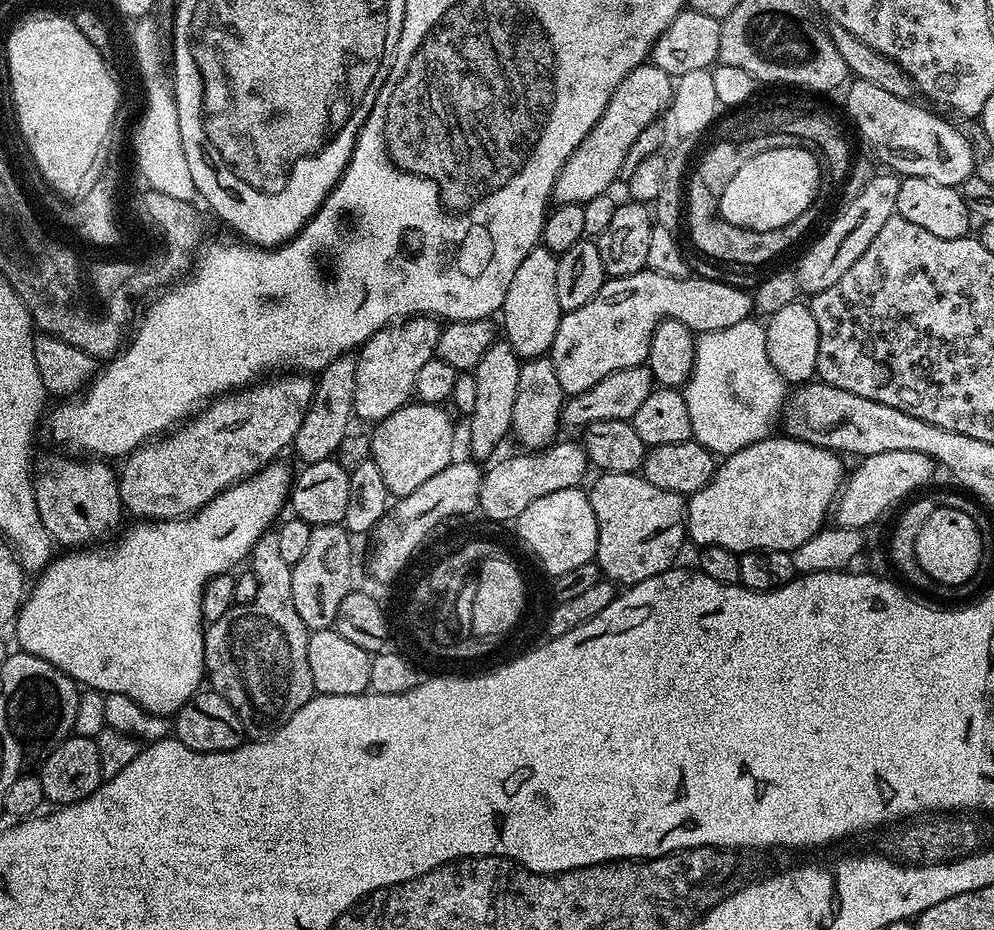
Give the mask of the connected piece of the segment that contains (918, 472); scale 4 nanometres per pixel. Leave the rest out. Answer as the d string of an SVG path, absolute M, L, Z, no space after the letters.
M886 450L886 454L870 454L857 464L860 465L853 472L851 469L847 473L840 494L836 497L834 516L836 512L837 529L864 530L868 524L879 521L880 515L890 511L899 500L907 501L913 494L919 493L923 484L931 482L932 471L938 468L936 461L926 454L910 450Z

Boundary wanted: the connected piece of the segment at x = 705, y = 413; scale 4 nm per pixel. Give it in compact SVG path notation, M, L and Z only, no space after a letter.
M749 318L744 321L742 330L702 332L697 335L694 366L682 391L686 410L690 410L692 439L706 446L717 457L733 456L735 452L754 442L767 440L774 432L772 423L781 419L786 407L790 388L770 363L770 354L766 354L764 330L765 325L759 319Z

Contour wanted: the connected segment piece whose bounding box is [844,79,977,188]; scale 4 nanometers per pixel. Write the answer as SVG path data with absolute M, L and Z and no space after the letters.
M853 79L851 83L847 85L846 93L848 92L848 97L845 98L844 104L848 107L848 116L850 119L856 123L856 128L858 131L864 135L864 140L869 144L870 147L876 151L875 159L881 164L884 163L883 167L885 169L891 170L893 173L899 174L901 177L905 176L921 176L922 178L930 178L934 182L942 182L942 186L950 186L951 188L957 187L968 180L977 171L976 168L976 152L972 149L972 144L951 124L948 120L943 120L940 116L935 116L928 108L923 108L922 105L916 104L912 100L903 100L902 98L894 98L894 94L888 93L886 90L881 90L879 86L874 86L874 82L866 82L865 80Z

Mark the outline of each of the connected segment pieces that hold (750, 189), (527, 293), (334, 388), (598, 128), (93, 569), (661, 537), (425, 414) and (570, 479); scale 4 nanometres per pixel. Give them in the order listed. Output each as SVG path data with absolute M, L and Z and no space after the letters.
M800 148L767 150L764 154L750 159L730 178L730 186L718 194L719 216L734 226L748 230L766 231L786 226L793 222L804 210L817 203L816 191L821 191L820 172L816 154Z
M537 246L522 258L510 290L506 290L502 317L504 316L503 339L520 357L521 361L533 360L536 356L548 356L552 351L554 334L558 334L561 318L558 306L558 256L549 248Z
M349 354L347 356L339 356L334 358L324 368L320 369L318 375L314 380L314 387L312 389L312 401L306 410L306 414L302 418L302 426L298 426L298 434L294 441L294 449L301 456L301 461L304 464L313 464L319 460L333 459L338 450L338 446L342 442L342 438L348 435L350 425L353 423L354 413L352 407L354 406L354 386L356 385L356 356Z
M651 62L638 65L633 72L626 74L614 90L602 118L582 138L582 142L570 154L568 161L556 179L552 194L557 205L585 204L590 198L598 198L598 194L609 191L612 183L618 180L622 170L622 162L626 162L626 154L630 154L630 146L634 146L634 138L646 130L646 126L657 123L660 115L669 111L672 103L673 77L666 74Z
M280 463L268 464L259 472L249 476L247 480L240 480L237 484L231 484L226 490L218 493L209 504L202 506L191 516L184 517L183 520L132 522L128 529L125 527L119 533L119 536L121 535L120 541L112 549L100 548L104 546L85 546L79 550L65 551L63 553L65 556L57 555L49 560L44 571L35 577L36 585L33 588L31 585L24 603L20 605L20 610L16 614L14 629L16 628L16 640L20 643L17 644L19 651L29 652L54 666L58 666L58 670L62 670L69 678L75 680L77 685L83 686L85 689L87 689L86 687L93 688L96 692L102 692L101 694L125 695L126 698L132 699L140 708L143 708L145 712L161 718L171 717L201 687L206 676L204 671L206 621L202 614L202 594L206 582L210 582L210 578L223 572L232 572L235 569L235 564L240 564L243 560L245 563L252 555L252 547L264 537L265 532L277 523L276 515L289 503L294 472L293 469L290 470L286 465Z
M600 472L588 492L590 506L594 506L594 518L598 518L598 550L594 563L600 567L603 579L616 586L631 586L638 582L646 582L646 578L654 578L667 572L677 563L680 547L686 544L688 530L688 501L683 496L670 490L662 490L654 486L643 475L614 474Z
M409 402L404 407L394 410L394 414L379 421L373 428L376 429L370 432L372 442L370 459L376 463L378 470L382 470L382 479L385 480L388 491L393 497L399 498L414 494L414 490L418 490L418 486L422 486L422 482L427 482L429 478L434 478L434 474L446 470L446 466L454 459L452 447L456 444L455 430L457 429L454 427L454 423L446 418L441 405Z
M562 440L531 454L524 454L528 456L508 456L481 475L478 508L484 511L486 519L515 522L522 510L526 510L526 506L530 506L530 502L535 502L537 498L546 498L546 494L554 494L554 490L579 488L585 483L584 475L590 469L590 461L583 443Z

